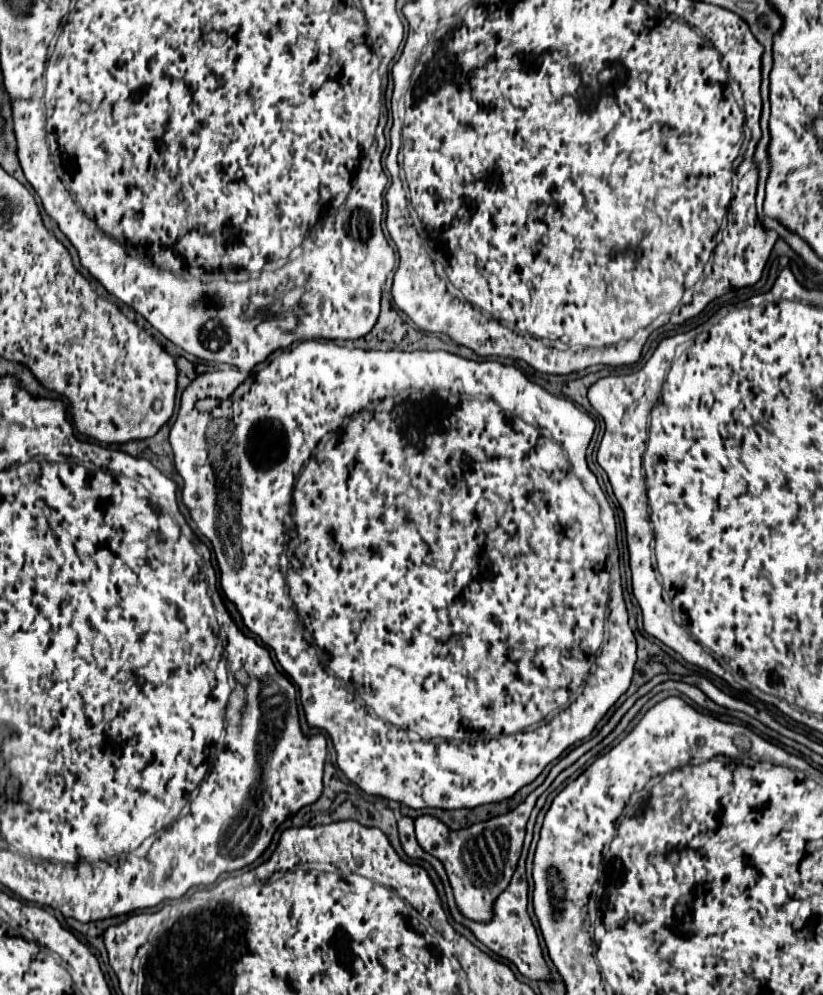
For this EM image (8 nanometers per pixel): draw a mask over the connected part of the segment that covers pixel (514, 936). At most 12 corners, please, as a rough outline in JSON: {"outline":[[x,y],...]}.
{"outline":[[524,859],[486,923],[456,919],[528,979],[550,979],[528,914]]}

